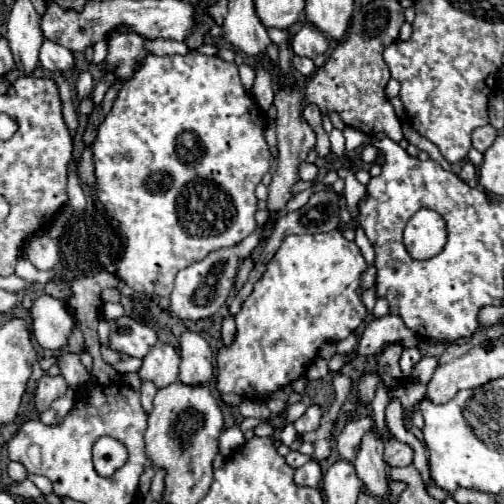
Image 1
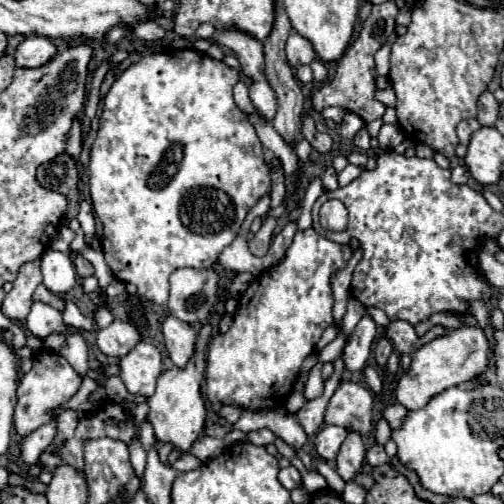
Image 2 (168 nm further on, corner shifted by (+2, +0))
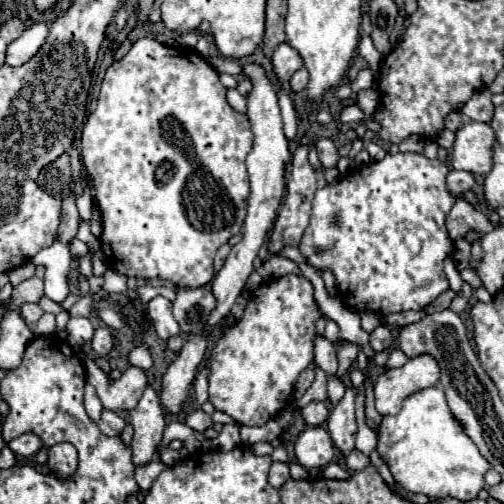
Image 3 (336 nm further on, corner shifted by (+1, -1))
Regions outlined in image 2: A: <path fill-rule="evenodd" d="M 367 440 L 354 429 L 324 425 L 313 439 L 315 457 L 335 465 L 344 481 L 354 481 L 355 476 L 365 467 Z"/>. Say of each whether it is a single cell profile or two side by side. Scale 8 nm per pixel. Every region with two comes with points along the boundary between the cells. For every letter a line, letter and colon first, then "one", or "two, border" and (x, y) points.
A: two, border (346, 428), (346, 436), (338, 448), (333, 463)

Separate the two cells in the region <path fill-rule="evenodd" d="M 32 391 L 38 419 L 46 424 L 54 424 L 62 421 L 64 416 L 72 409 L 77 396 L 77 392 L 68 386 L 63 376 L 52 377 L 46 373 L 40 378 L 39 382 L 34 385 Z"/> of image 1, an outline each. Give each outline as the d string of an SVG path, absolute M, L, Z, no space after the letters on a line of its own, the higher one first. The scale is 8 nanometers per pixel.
M45 373L32 389L36 413L46 411L55 399L65 395L67 388L68 384L63 376L52 377Z
M68 386L65 395L55 399L53 404L46 411L38 413L38 419L46 424L59 423L72 409L76 396L77 392Z

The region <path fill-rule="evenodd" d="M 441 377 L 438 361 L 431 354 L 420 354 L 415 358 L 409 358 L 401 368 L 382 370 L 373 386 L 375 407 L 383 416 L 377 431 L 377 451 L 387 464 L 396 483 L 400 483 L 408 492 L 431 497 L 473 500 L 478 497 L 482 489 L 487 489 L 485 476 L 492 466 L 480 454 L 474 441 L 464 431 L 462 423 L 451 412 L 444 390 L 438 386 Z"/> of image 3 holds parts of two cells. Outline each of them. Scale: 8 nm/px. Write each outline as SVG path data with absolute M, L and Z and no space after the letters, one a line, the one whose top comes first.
M431 354L409 358L401 368L382 370L373 386L376 410L381 416L395 415L409 396L437 387L441 377L438 361Z
M432 387L420 390L403 402L402 409L395 415L385 415L377 431L377 451L387 464L393 479L408 492L431 497L455 497L473 500L482 489L487 489L485 476L492 468L480 454L474 441L468 436L462 423L454 417L448 406L443 388Z

